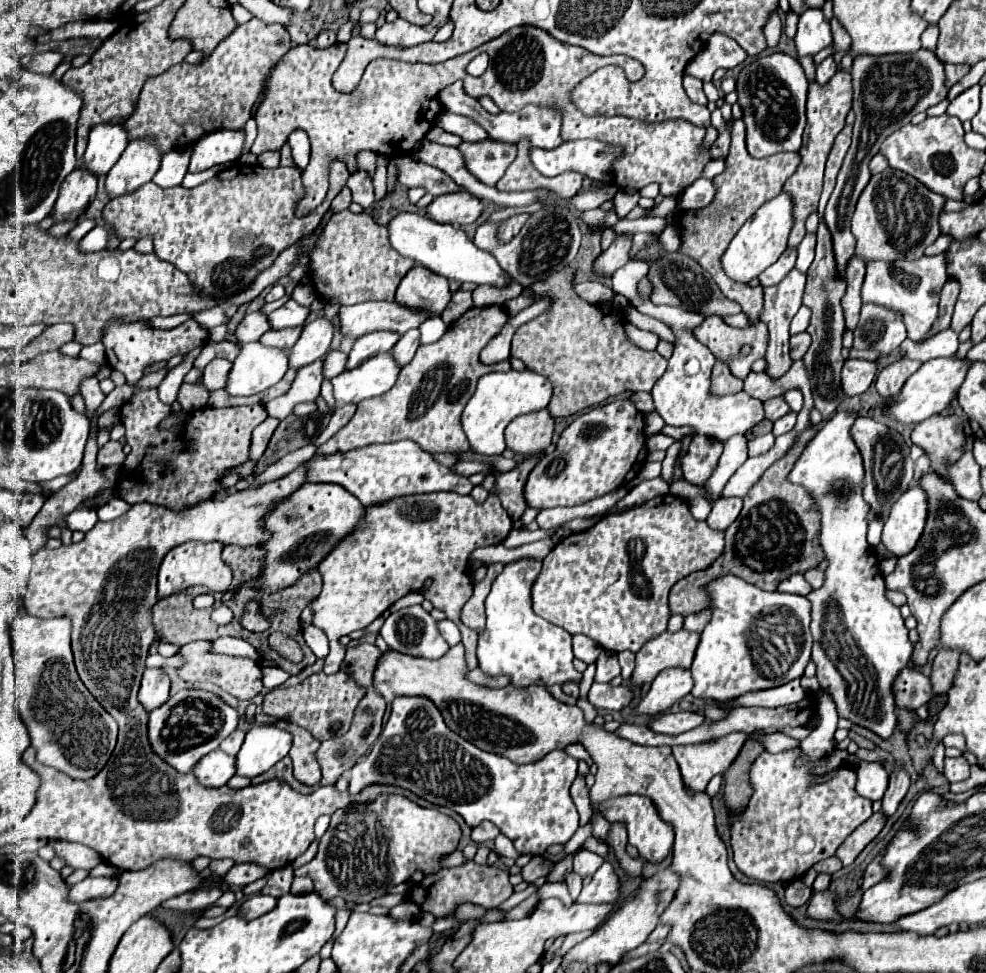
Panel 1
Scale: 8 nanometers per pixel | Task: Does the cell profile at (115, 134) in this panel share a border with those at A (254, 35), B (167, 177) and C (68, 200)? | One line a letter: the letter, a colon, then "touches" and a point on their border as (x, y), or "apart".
A: touches (127, 130)
B: apart
C: touches (87, 169)

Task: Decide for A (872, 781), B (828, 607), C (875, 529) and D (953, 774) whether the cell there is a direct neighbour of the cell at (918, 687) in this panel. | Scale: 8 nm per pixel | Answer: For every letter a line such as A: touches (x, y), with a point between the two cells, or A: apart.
A: apart
B: touches (893, 686)
C: apart
D: apart

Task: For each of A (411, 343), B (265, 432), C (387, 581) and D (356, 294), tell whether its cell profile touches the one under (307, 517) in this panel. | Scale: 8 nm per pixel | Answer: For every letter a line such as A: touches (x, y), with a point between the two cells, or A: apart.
A: apart
B: apart
C: touches (342, 537)
D: apart

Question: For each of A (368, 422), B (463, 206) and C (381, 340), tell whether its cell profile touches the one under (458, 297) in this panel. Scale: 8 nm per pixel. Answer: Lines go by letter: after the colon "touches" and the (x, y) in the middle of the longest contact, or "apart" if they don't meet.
A: touches (461, 316)
B: apart
C: apart

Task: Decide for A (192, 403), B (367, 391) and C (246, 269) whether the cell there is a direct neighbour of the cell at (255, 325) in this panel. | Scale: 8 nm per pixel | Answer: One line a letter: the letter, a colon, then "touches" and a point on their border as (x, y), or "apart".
A: apart
B: apart
C: apart

